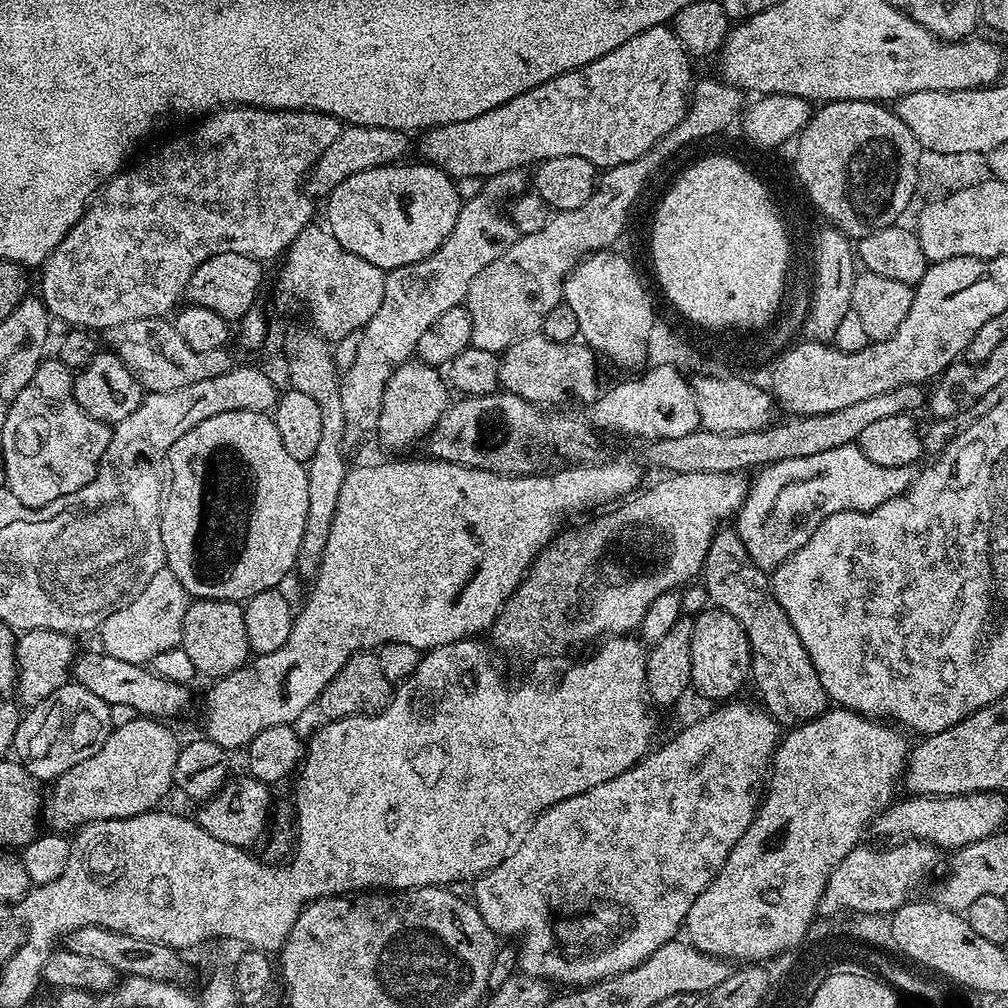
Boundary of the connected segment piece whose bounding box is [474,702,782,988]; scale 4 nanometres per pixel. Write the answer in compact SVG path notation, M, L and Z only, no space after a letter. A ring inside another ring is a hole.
M724 702L719 706L713 707L716 709L709 716L704 716L701 720L696 720L693 724L686 725L673 740L666 741L660 749L657 747L655 750L649 751L648 755L639 764L634 765L634 767L622 774L618 774L618 778L610 778L606 782L602 782L602 786L594 786L582 794L571 796L554 806L545 808L528 825L522 839L515 845L514 850L508 853L504 862L496 868L491 868L490 871L485 872L483 876L475 881L476 897L474 897L474 903L476 908L482 914L486 926L490 926L490 930L497 934L502 932L502 922L522 924L529 917L528 908L530 906L528 904L534 904L536 908L542 910L544 896L546 898L550 896L550 904L556 900L558 908L574 908L574 910L596 908L596 934L584 934L584 932L580 932L582 936L578 936L578 932L574 934L574 926L568 926L568 928L560 926L560 930L552 930L554 936L548 940L546 938L548 932L544 930L546 924L542 924L538 920L536 926L534 926L534 930L532 930L532 952L536 952L538 946L542 946L542 944L546 944L546 946L552 944L554 950L550 950L552 956L536 956L534 954L534 956L527 956L521 959L520 968L525 975L536 976L541 980L546 980L554 984L555 982L568 984L564 986L570 988L583 987L586 984L594 983L594 981L617 976L619 973L625 973L626 970L637 968L642 961L650 958L650 954L654 954L654 950L658 950L658 946L666 946L666 942L677 939L681 935L682 925L687 921L690 914L690 906L694 906L698 894L702 894L702 890L706 890L706 886L711 882L712 877L718 874L718 870L726 862L726 858L730 854L730 850L734 850L738 838L742 838L742 834L746 834L746 830L752 825L752 819L756 817L758 811L756 787L760 783L762 783L761 785L765 783L766 773L769 771L772 757L776 754L778 737L782 732L781 725L777 724L776 719L763 707L757 706L755 708L752 704L736 703ZM562 930L568 930L570 936L556 936L556 934L562 934ZM560 950L562 950L564 956L554 956Z

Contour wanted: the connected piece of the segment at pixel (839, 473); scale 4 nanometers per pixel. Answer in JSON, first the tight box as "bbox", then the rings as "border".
{"bbox":[734,444,914,570],"border":[[[856,444],[838,446],[834,450],[822,450],[822,454],[810,454],[806,458],[786,458],[784,462],[763,465],[755,473],[754,483],[748,489],[748,497],[734,520],[734,531],[742,538],[752,563],[765,570],[775,568],[790,554],[802,550],[810,542],[810,534],[830,514],[839,512],[869,512],[890,498],[901,495],[912,484],[914,472],[911,467],[887,468],[870,462]]]}

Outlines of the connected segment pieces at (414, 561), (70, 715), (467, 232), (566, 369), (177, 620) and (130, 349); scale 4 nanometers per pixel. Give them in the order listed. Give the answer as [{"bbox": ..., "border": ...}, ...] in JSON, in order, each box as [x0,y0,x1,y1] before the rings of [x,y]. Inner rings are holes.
[{"bbox":[207,458,641,750],"border":[[[392,458],[389,464],[364,464],[361,468],[353,467],[346,474],[342,484],[342,494],[338,494],[338,510],[334,512],[334,522],[330,526],[330,538],[326,540],[326,550],[320,556],[320,566],[316,570],[312,593],[304,604],[304,609],[295,613],[290,630],[290,638],[286,646],[274,650],[270,654],[261,656],[253,655],[247,664],[243,664],[238,670],[234,670],[229,676],[219,677],[216,684],[208,692],[208,732],[207,739],[214,741],[218,746],[235,750],[243,749],[262,730],[270,726],[282,726],[283,724],[295,725],[296,719],[319,701],[322,690],[346,666],[346,662],[354,654],[365,650],[379,650],[384,644],[390,642],[406,642],[406,646],[414,646],[421,650],[437,648],[453,644],[459,640],[471,640],[479,637],[479,632],[487,633],[496,615],[502,610],[504,603],[509,600],[520,581],[524,579],[525,572],[532,566],[536,555],[552,543],[554,537],[561,531],[560,523],[564,520],[567,512],[576,512],[596,500],[612,500],[616,496],[628,498],[641,487],[639,463],[631,464],[628,460],[612,460],[609,464],[601,462],[576,462],[571,466],[560,466],[557,472],[541,474],[529,474],[527,476],[503,476],[500,472],[491,472],[481,468],[467,468],[454,462],[445,460],[408,460],[412,458]]]},{"bbox":[14,682,112,782],"border":[[[69,682],[21,715],[14,756],[36,781],[51,782],[66,774],[70,766],[86,762],[90,754],[98,754],[112,730],[109,705],[81,684]]]},{"bbox":[340,168,525,440],"border":[[[515,168],[497,176],[487,177],[481,193],[460,205],[458,222],[454,230],[442,242],[442,246],[430,258],[414,262],[410,266],[393,268],[384,277],[386,290],[382,294],[382,306],[374,318],[362,329],[364,340],[358,346],[358,354],[350,370],[342,373],[340,401],[346,417],[348,440],[364,440],[375,437],[378,414],[382,414],[382,394],[386,394],[386,382],[398,366],[413,359],[418,338],[426,334],[446,314],[446,310],[461,307],[468,299],[470,282],[494,262],[518,239],[516,227],[507,215],[500,212],[500,203],[511,201],[525,191],[525,173]]]},{"bbox":[500,334,602,406],"border":[[[543,334],[527,336],[518,342],[514,342],[500,356],[500,388],[505,392],[513,392],[516,396],[526,398],[537,406],[556,406],[563,398],[564,392],[573,396],[576,400],[595,401],[602,391],[600,385],[600,372],[596,369],[597,353],[583,342],[563,344],[562,342],[550,342]]]},{"bbox":[99,566,190,665],"border":[[[165,566],[146,582],[146,590],[138,594],[122,610],[114,610],[110,618],[106,618],[99,626],[99,647],[107,655],[122,658],[122,662],[134,662],[147,665],[148,660],[168,652],[179,645],[182,638],[182,622],[186,618],[186,610],[190,603],[188,591],[178,582],[178,578]]]},{"bbox":[102,317,234,393],"border":[[[165,317],[138,318],[119,326],[103,329],[102,340],[134,374],[145,391],[165,393],[179,387],[192,386],[209,378],[220,377],[234,366],[227,347],[218,350],[194,351],[182,339],[175,326]]]}]

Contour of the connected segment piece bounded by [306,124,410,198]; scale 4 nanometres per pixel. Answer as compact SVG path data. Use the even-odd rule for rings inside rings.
M349 124L341 127L338 138L322 150L318 162L306 177L307 195L313 198L326 198L338 186L338 182L346 182L350 174L362 174L362 170L374 170L378 166L398 164L405 159L408 152L409 133L390 130L386 126L358 126Z

